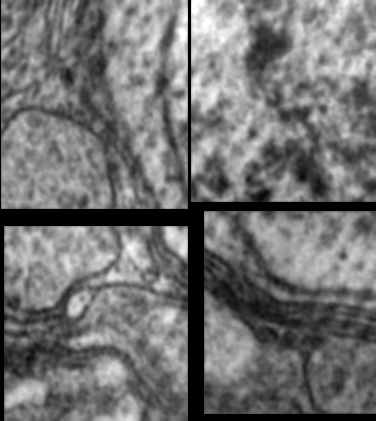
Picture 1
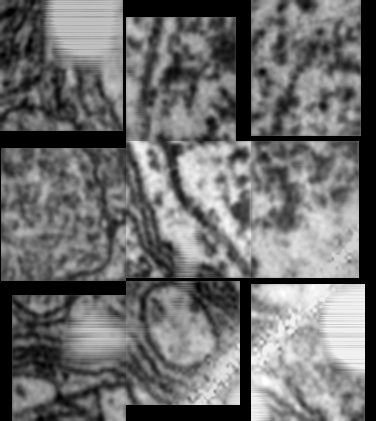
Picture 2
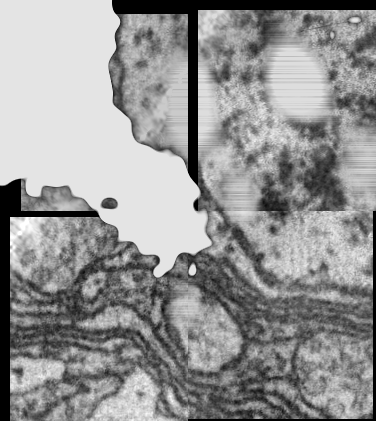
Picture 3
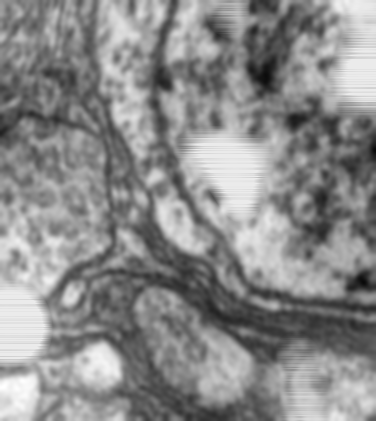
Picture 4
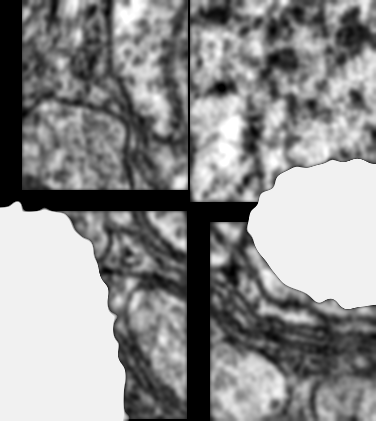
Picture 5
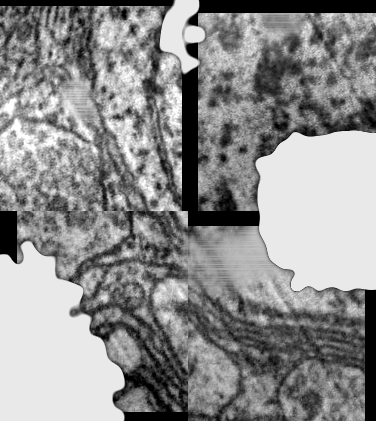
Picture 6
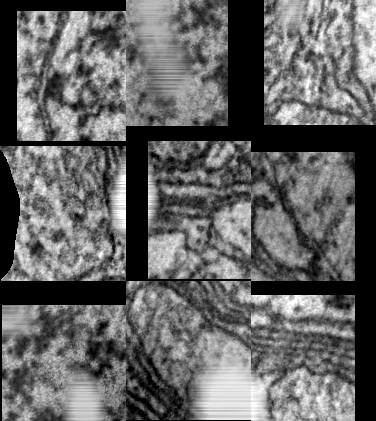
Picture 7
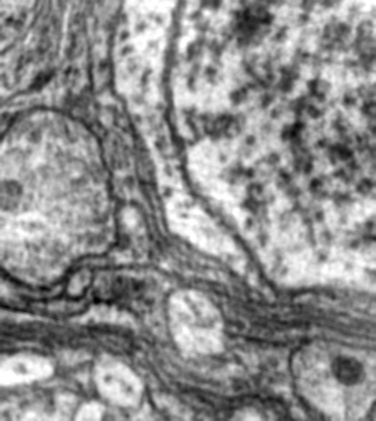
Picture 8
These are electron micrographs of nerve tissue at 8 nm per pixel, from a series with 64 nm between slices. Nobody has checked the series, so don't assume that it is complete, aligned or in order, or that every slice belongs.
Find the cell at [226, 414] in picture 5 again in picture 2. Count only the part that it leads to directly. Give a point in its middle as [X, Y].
[180, 329]

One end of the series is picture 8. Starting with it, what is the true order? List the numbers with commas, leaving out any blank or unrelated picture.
8, 2, 3, 1, 6, 4, 7, 5

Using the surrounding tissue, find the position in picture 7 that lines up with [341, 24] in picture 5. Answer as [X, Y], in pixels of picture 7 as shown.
[90, 338]

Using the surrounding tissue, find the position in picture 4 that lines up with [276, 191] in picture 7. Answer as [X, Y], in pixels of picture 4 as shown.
[172, 179]

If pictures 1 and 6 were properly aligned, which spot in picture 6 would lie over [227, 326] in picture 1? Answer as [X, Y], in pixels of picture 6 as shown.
[200, 348]

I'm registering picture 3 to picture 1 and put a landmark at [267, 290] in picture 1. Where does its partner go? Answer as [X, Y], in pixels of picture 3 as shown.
[255, 287]

